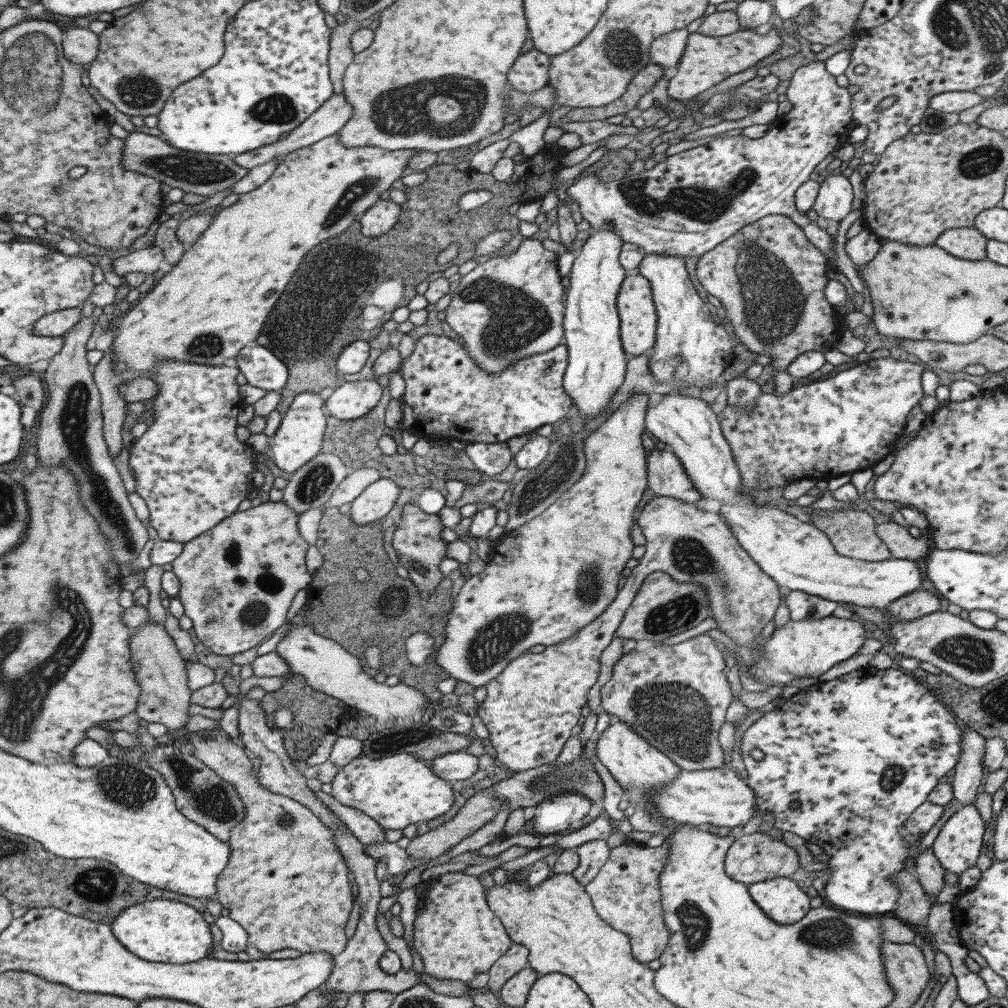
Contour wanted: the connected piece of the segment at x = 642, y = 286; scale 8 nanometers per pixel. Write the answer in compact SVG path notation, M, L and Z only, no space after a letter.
M638 273L623 277L616 294L616 311L620 320L618 329L624 354L639 356L646 353L653 346L656 329L656 312L648 280Z

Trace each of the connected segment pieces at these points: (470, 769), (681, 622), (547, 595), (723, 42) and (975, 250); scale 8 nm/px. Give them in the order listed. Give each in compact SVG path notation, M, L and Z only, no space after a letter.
M461 750L436 756L428 765L435 776L454 781L469 778L477 770L478 762L477 758Z
M651 572L645 576L645 580L632 596L631 604L623 613L613 637L636 641L645 639L657 643L689 628L695 628L701 620L710 617L707 595L700 584L675 583L666 573Z
M633 393L623 404L620 404L613 413L611 413L599 427L583 440L583 457L585 457L585 468L581 477L573 483L568 490L561 494L553 504L551 504L541 515L522 524L519 528L511 532L504 532L495 538L491 546L491 552L487 563L482 572L471 576L465 581L452 602L451 610L448 612L448 619L445 625L445 640L437 650L433 650L436 663L451 678L457 681L467 682L473 687L484 686L484 684L497 676L511 660L517 658L520 654L527 652L528 648L541 644L549 646L557 644L560 640L569 638L572 634L579 632L584 626L587 626L592 620L595 620L610 604L617 594L617 583L621 578L621 572L625 568L626 562L631 558L631 549L633 543L629 538L631 530L632 516L642 498L645 487L647 487L646 478L646 460L645 450L641 442L641 434L645 430L645 416L647 402L649 397L643 393Z
M771 28L765 34L759 34L753 29L740 30L721 37L703 36L693 32L687 37L683 54L677 63L677 72L667 82L667 98L687 102L731 74L754 67L756 62L773 54L780 44L781 36L775 28Z
M949 228L934 241L947 254L963 260L983 260L986 258L986 239L975 228Z

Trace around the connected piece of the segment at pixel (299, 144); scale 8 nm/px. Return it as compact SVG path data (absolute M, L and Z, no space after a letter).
M335 94L331 96L327 102L323 103L315 112L312 112L297 128L283 137L283 140L277 140L271 144L261 146L252 151L247 151L238 155L234 155L232 161L241 168L249 170L253 166L266 163L273 157L283 157L287 153L293 152L298 148L303 148L313 144L315 141L321 140L326 136L335 134L349 120L352 113L351 104L347 103L343 94Z

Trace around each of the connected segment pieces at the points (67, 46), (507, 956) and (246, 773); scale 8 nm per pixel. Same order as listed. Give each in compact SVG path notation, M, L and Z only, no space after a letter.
M68 28L62 38L62 53L72 63L87 64L94 59L98 51L98 36L86 29Z
M511 944L509 949L505 950L505 953L490 966L487 972L489 980L485 988L489 990L489 993L499 992L501 986L511 976L515 976L519 970L527 968L527 956L529 953L525 947L521 947L519 944Z
M193 731L190 733L190 744L192 744L192 746L189 746L187 751L196 759L203 762L203 764L206 764L211 770L214 770L215 774L218 774L220 779L231 783L244 806L243 820L241 820L240 824L236 824L235 827L232 827L232 831L226 842L230 848L228 863L224 866L220 875L217 876L216 894L214 894L213 899L217 900L222 908L227 909L232 920L237 922L245 930L247 934L247 945L262 953L293 949L301 954L327 953L327 955L331 956L339 955L348 942L347 938L345 938L344 927L349 913L353 908L355 894L351 892L351 885L349 885L349 880L347 880L348 870L344 863L345 860L335 848L334 838L332 837L330 828L321 824L321 821L306 806L299 804L296 800L291 800L287 796L273 794L265 790L265 788L257 782L256 773L251 769L251 762L249 762L249 758L243 753L242 746L235 745L231 743L231 741L214 741L209 733L203 733L201 731Z

